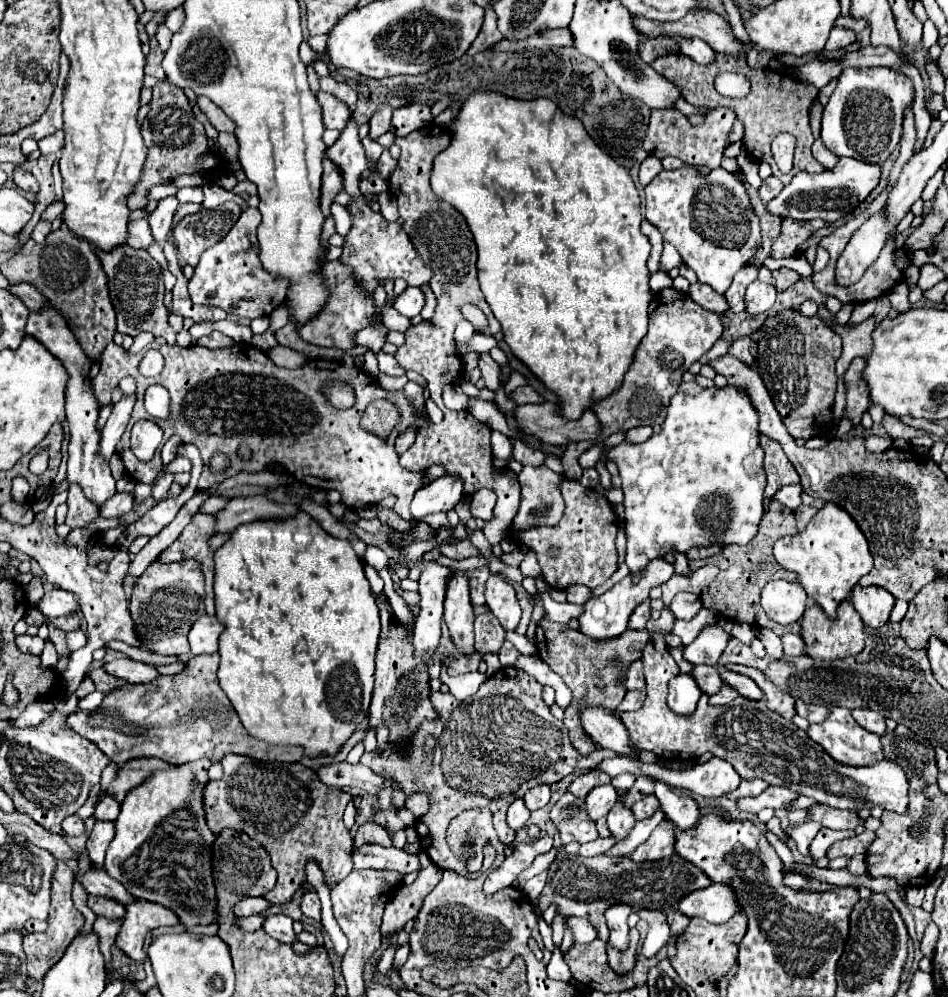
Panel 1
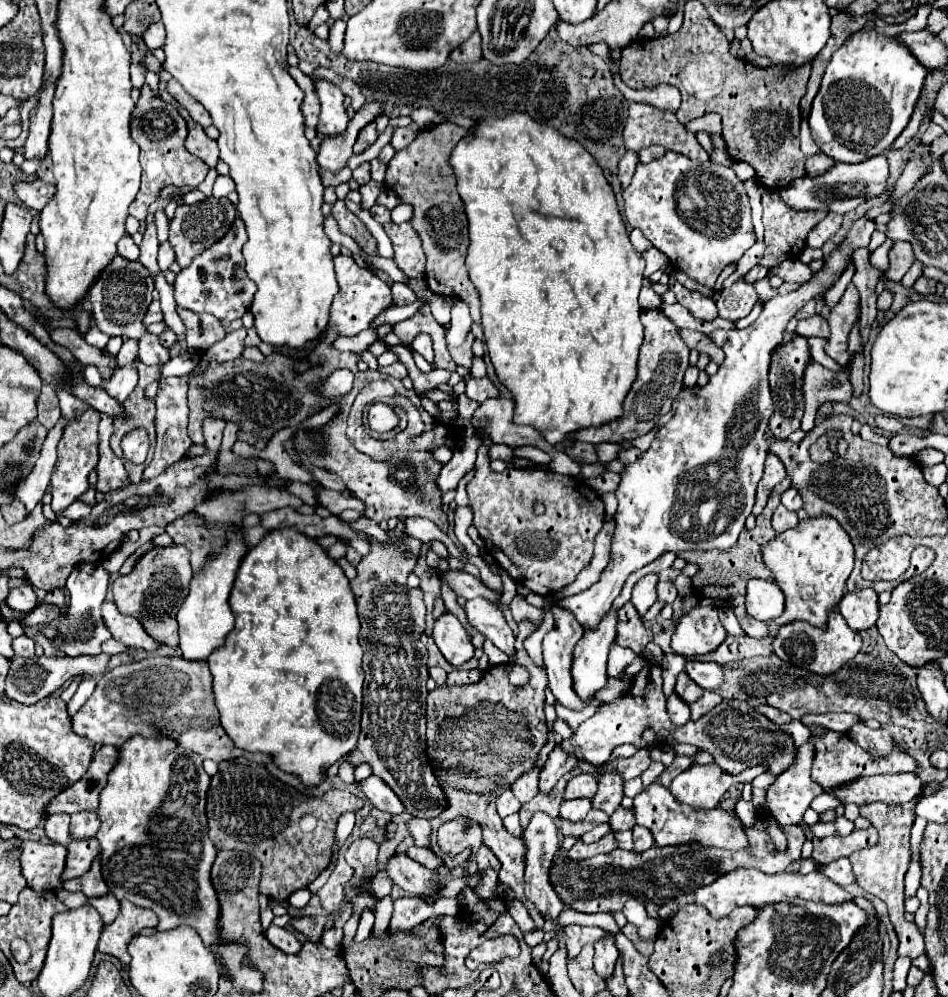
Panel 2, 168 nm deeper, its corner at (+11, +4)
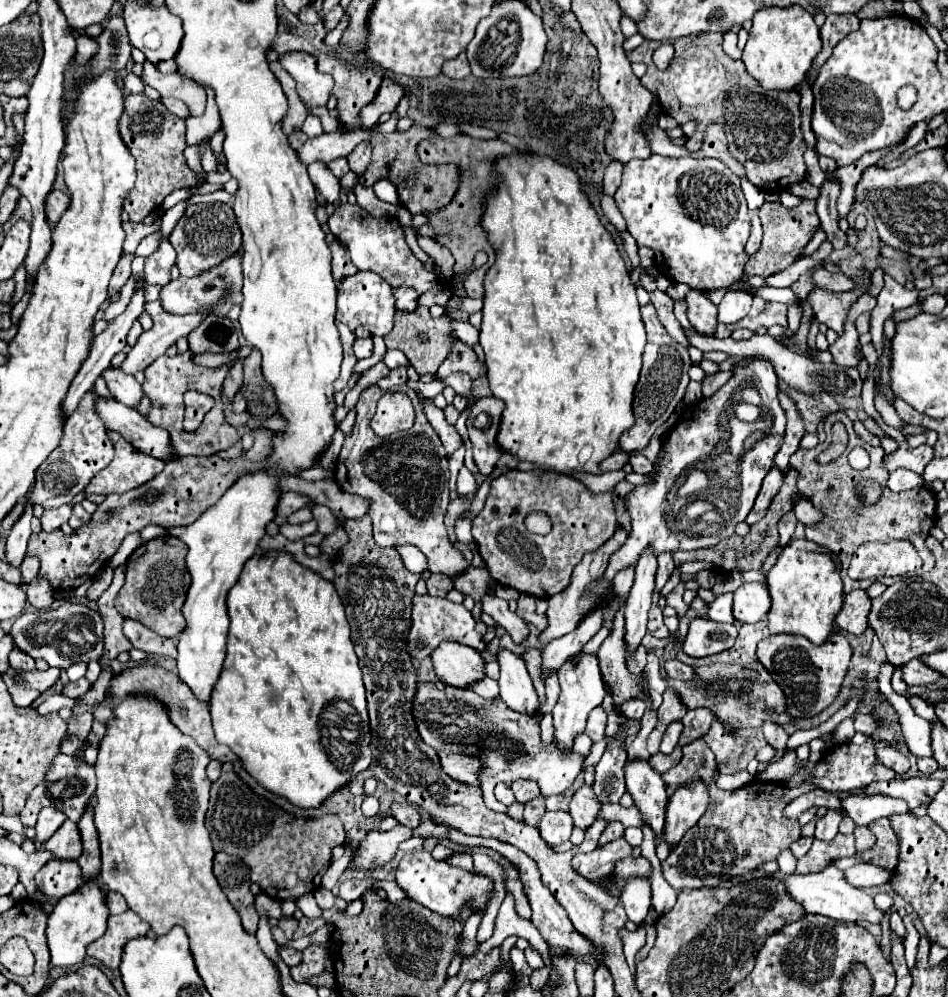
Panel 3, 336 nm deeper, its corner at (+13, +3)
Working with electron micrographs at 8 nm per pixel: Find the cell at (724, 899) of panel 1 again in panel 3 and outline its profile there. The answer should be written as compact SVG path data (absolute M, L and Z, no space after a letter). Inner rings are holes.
M827 867L819 873L809 873L809 875L785 875L785 873L765 873L765 871L749 871L741 877L737 877L737 883L747 883L751 879L761 879L761 877L775 877L785 885L787 895L799 903L805 913L819 913L819 915L827 915L831 919L839 919L839 921L869 921L869 923L879 923L883 913L875 907L873 897L869 897L867 893L863 893L861 889L849 885L843 877L843 871L835 869L835 867Z

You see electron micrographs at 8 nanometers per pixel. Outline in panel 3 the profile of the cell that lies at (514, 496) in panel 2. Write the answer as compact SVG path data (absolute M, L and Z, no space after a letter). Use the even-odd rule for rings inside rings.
M511 469L491 481L485 507L471 525L477 551L499 585L549 599L569 585L571 573L585 553L599 549L613 537L617 519L611 493L595 495L583 483L559 473ZM535 509L545 511L553 521L553 529L545 537L525 529L523 521Z

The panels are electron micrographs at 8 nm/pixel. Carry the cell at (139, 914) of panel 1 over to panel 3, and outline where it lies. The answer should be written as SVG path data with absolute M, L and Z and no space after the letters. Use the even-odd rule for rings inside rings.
M131 909L121 915L111 915L105 935L87 947L87 955L95 957L97 961L105 963L111 969L119 969L121 951L125 943L135 937L147 935L147 931L149 931L149 925L141 921L139 915L133 913Z

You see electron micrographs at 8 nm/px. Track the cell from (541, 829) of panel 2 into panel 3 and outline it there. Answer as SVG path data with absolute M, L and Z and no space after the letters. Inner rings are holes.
M539 795L535 799L531 799L529 803L525 803L525 823L527 825L533 825L533 827L539 827L541 823L541 817L545 815L545 797Z

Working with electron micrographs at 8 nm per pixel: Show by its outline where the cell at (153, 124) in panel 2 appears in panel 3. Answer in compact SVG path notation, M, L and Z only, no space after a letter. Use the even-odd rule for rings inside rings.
M145 93L125 95L125 113L121 115L121 137L129 151L137 159L137 181L129 201L125 201L125 211L131 221L143 221L147 213L153 213L163 199L183 187L193 187L201 179L189 169L183 149L185 149L185 121L173 115L163 103L149 99Z

